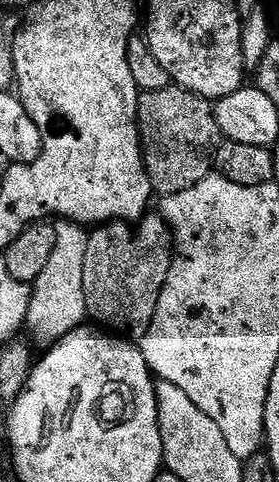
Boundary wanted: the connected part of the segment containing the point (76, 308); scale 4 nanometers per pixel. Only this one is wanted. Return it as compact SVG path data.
M69 220L56 225L56 248L44 267L44 272L32 283L30 307L26 317L25 329L31 330L45 344L59 342L69 334L75 333L82 321L87 321L86 301L84 300L84 256L88 256L87 227L79 226Z

